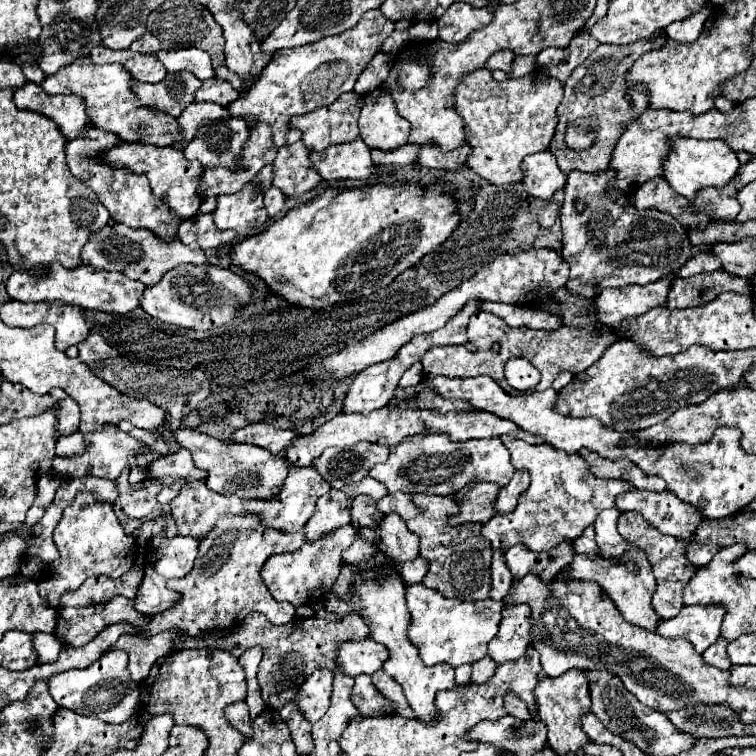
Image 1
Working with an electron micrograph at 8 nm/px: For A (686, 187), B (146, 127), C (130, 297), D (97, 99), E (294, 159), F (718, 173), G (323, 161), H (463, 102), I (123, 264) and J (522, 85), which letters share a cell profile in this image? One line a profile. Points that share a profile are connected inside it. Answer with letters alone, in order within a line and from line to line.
A F
B D
C
E
G
H J
I

